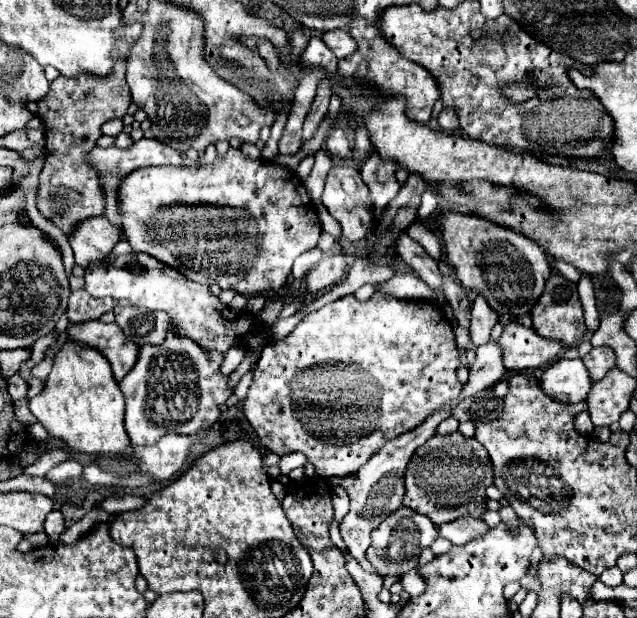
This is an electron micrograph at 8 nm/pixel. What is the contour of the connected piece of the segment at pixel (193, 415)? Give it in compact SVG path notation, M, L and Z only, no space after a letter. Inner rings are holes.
M174 326L168 328L164 344L142 346L136 364L120 382L120 390L126 396L126 432L132 440L132 446L150 446L164 434L192 434L204 426L212 426L220 416L220 406L232 394L228 386L230 374L226 376L220 372L222 360L224 356L220 352L200 348L186 336L180 336Z

